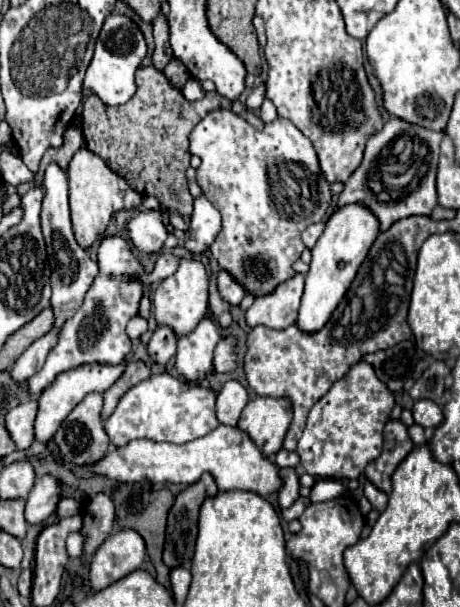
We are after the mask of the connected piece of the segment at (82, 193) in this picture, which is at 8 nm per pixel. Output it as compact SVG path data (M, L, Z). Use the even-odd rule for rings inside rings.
M87 148L75 152L73 160L69 162L67 176L69 176L69 208L73 232L83 250L91 248L101 238L113 212L135 210L141 204L141 196L123 178L117 178L117 174L113 174L109 166L105 166L105 162Z

